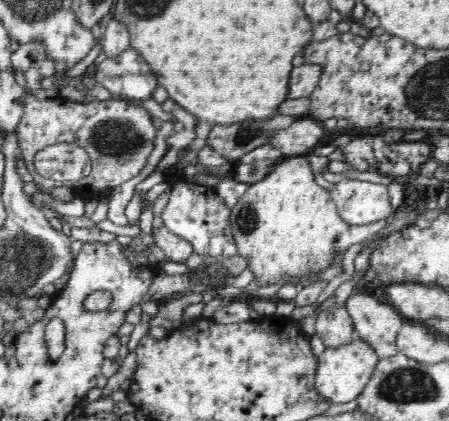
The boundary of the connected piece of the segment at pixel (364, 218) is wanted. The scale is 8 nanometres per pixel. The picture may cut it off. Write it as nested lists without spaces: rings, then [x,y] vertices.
[[[344,178],[328,191],[338,215],[348,224],[362,226],[394,214],[388,185]]]

